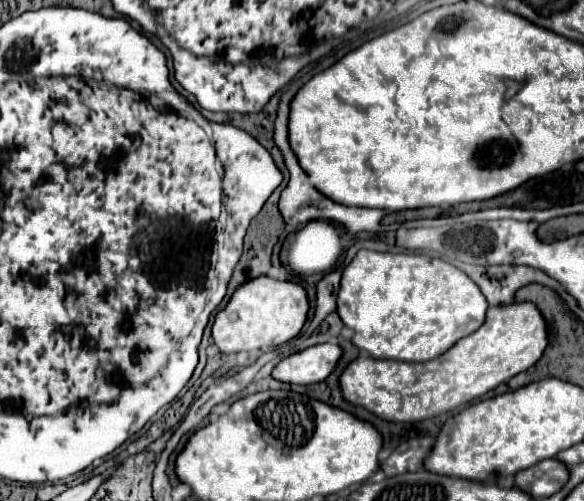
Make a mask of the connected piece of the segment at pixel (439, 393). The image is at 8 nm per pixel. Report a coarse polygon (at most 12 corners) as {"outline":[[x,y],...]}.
{"outline":[[534,303],[424,363],[362,355],[342,395],[422,421],[532,367],[548,345]]}

